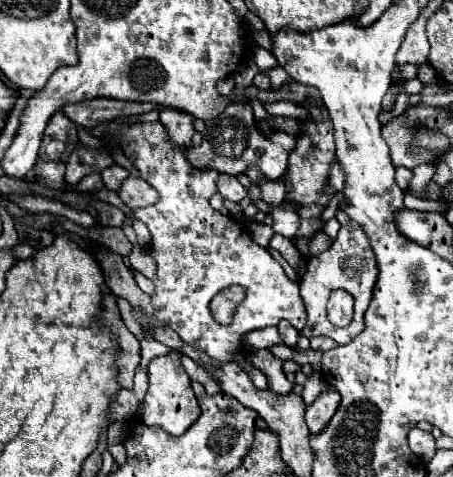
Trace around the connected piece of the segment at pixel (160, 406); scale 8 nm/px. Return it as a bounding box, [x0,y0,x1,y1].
[140,350,200,436]

